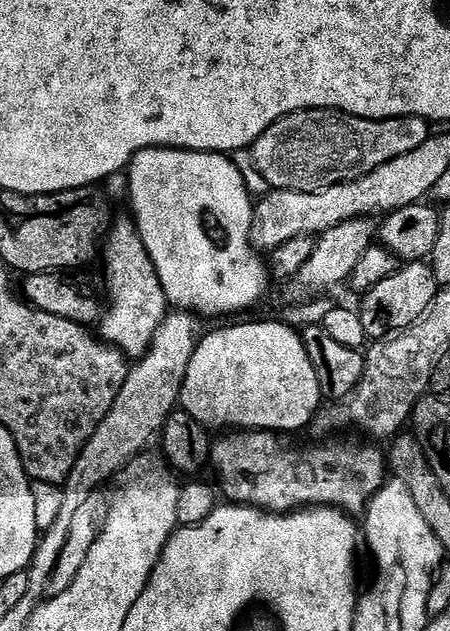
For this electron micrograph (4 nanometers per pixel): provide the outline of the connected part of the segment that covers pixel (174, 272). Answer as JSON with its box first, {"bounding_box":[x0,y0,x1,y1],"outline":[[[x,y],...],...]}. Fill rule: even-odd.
{"bounding_box":[124,148,272,318],"outline":[[[145,148],[133,156],[124,175],[128,197],[130,196],[130,208],[134,211],[132,219],[144,242],[144,250],[148,250],[148,258],[152,258],[152,266],[156,266],[160,286],[164,286],[167,305],[205,318],[205,316],[230,316],[233,312],[246,312],[253,304],[258,304],[265,298],[266,291],[269,290],[270,284],[272,285],[272,277],[267,261],[263,257],[262,260],[258,257],[260,252],[253,241],[256,200],[250,194],[240,170],[229,155],[221,152],[193,152],[187,148]]]}

